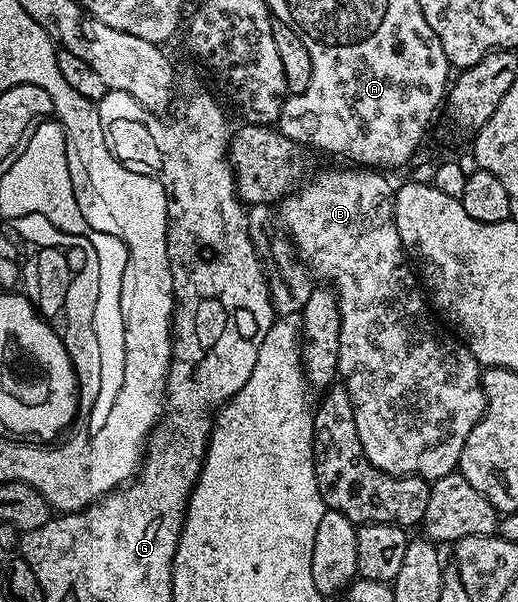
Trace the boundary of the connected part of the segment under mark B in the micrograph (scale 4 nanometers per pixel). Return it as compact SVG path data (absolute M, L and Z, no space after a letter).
M356 168L360 170L324 170L312 183L309 181L307 184L301 185L299 188L292 191L287 198L283 199L278 206L278 218L282 223L283 229L286 231L287 237L290 239L293 246L296 247L296 253L300 256L300 261L312 271L313 275L317 279L323 280L325 283L331 285L332 289L336 292L336 297L340 300L340 343L338 344L338 374L342 379L342 384L348 390L348 395L352 401L352 407L354 408L354 424L358 428L358 440L362 440L362 448L366 452L366 456L370 460L370 464L374 464L374 468L378 468L382 472L387 474L393 474L395 478L426 478L429 480L435 480L440 477L446 476L448 473L455 471L460 464L460 457L462 456L462 444L466 444L466 436L470 436L470 432L474 432L474 424L478 424L478 420L484 414L484 389L480 383L480 375L482 373L482 367L480 361L468 351L468 347L464 345L463 341L459 337L447 334L430 315L424 310L419 310L416 307L416 301L419 300L420 294L422 298L422 286L418 281L417 275L414 273L408 265L410 265L409 259L406 257L406 251L402 240L398 236L398 228L396 227L396 217L394 216L394 204L396 203L394 197L394 186L393 183L388 183L383 178L383 173L377 172L372 168Z

